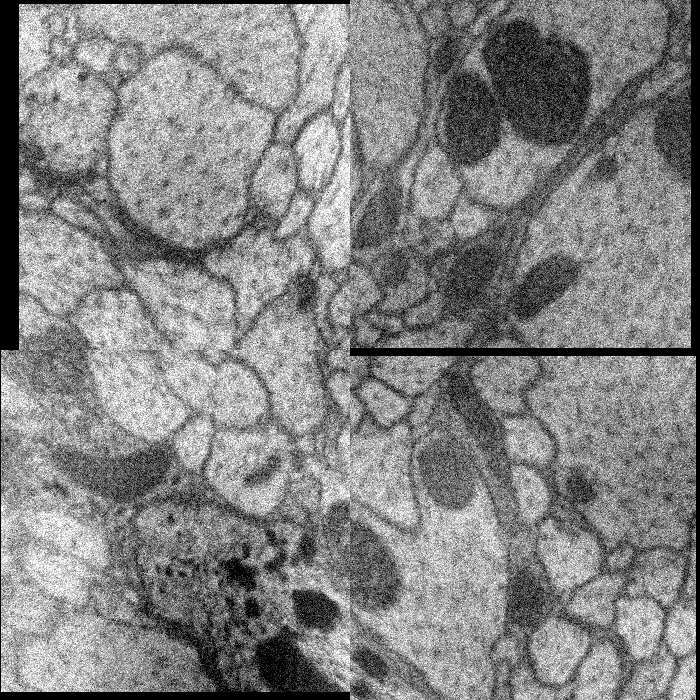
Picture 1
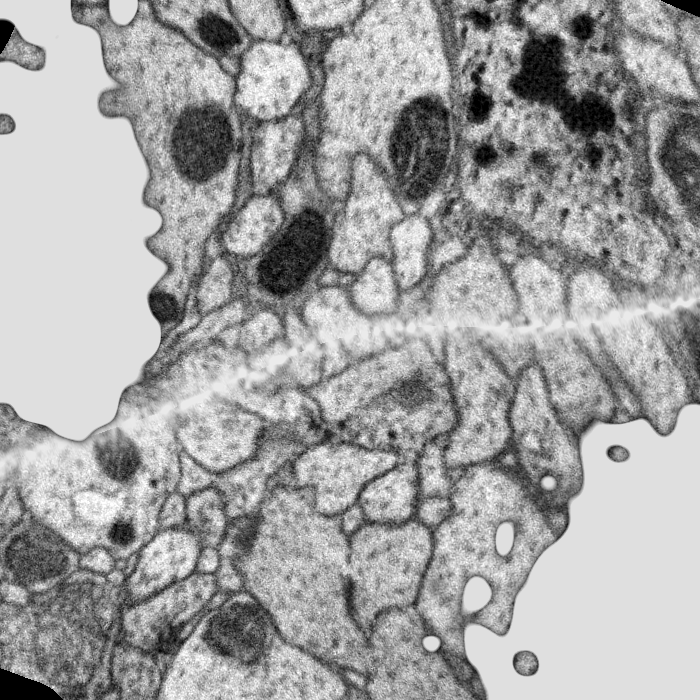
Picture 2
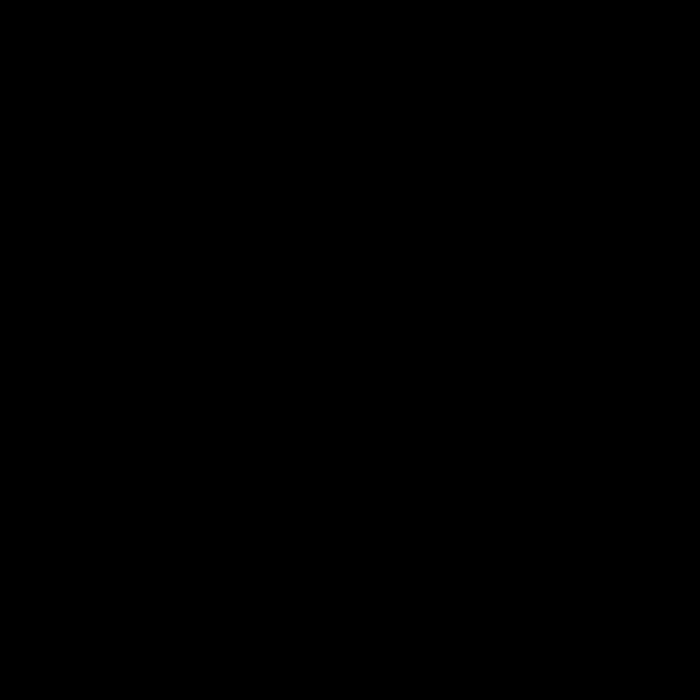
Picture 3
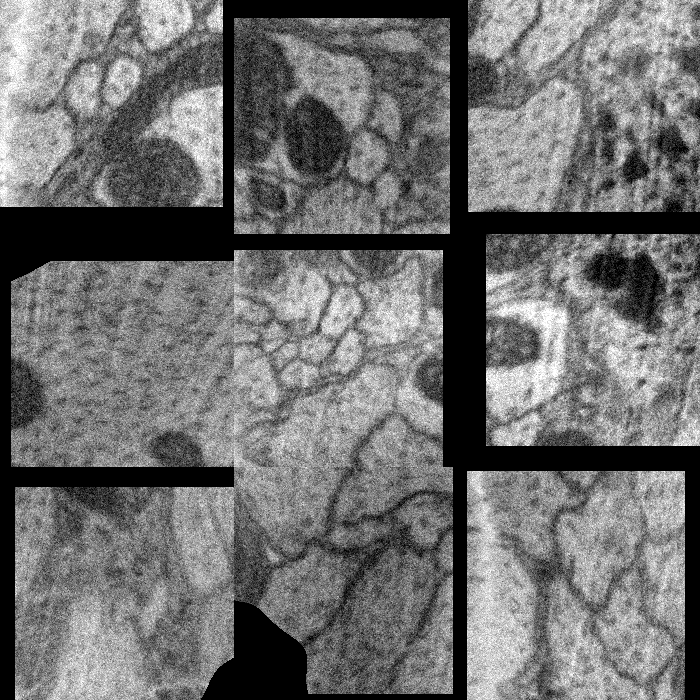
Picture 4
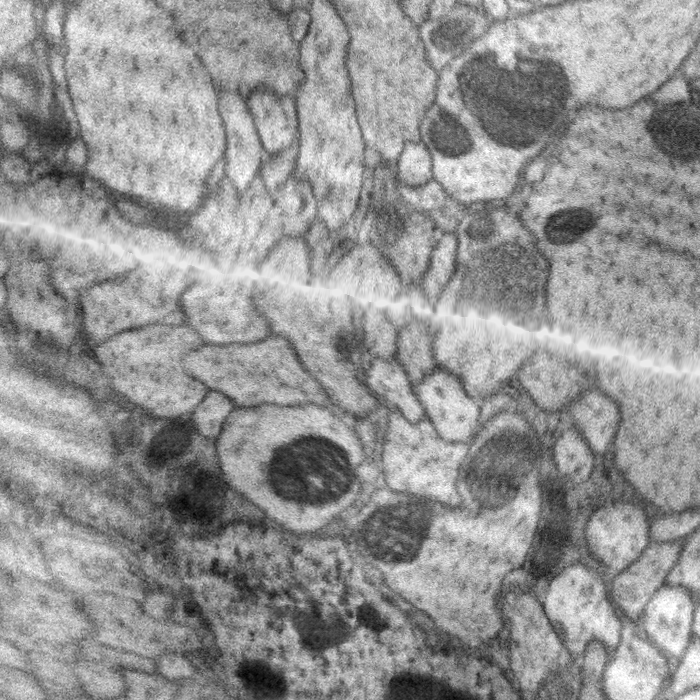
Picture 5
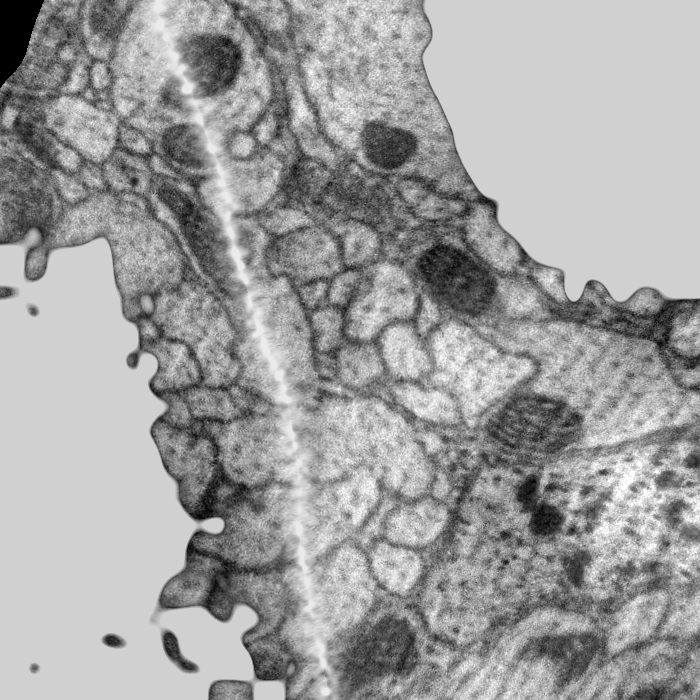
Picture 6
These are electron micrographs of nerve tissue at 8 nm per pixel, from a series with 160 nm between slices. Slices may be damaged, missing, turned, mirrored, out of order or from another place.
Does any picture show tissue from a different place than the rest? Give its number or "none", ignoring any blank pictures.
none

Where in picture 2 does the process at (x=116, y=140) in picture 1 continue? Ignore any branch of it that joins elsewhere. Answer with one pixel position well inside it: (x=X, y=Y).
(x=491, y=561)

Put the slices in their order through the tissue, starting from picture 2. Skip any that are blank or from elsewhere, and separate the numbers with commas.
2, 6, 1, 4, 5

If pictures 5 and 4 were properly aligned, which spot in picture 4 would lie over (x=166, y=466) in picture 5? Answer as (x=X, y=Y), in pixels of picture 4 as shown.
(x=574, y=438)

